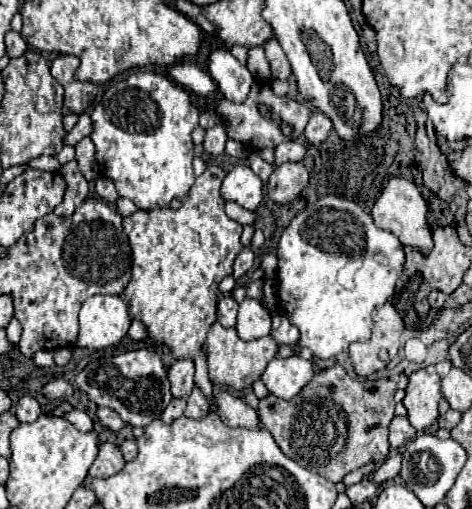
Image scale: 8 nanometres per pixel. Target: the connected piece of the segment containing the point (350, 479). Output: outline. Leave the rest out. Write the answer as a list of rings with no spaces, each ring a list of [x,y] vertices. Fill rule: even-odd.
[[[372,462],[365,466],[362,466],[356,470],[349,472],[344,478],[343,483],[348,487],[360,482],[365,473],[371,473],[376,467],[376,463]]]

